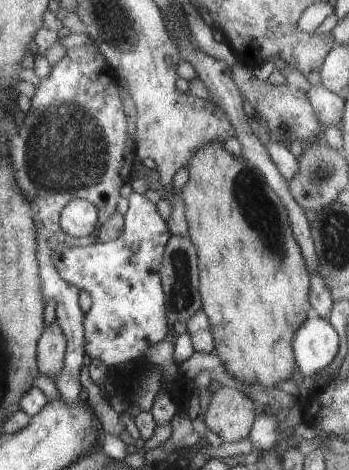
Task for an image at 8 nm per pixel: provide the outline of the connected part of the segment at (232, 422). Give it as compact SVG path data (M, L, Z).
M221 387L207 398L204 412L205 425L210 428L222 442L238 442L241 438L249 438L250 430L256 418L254 401L238 389Z

